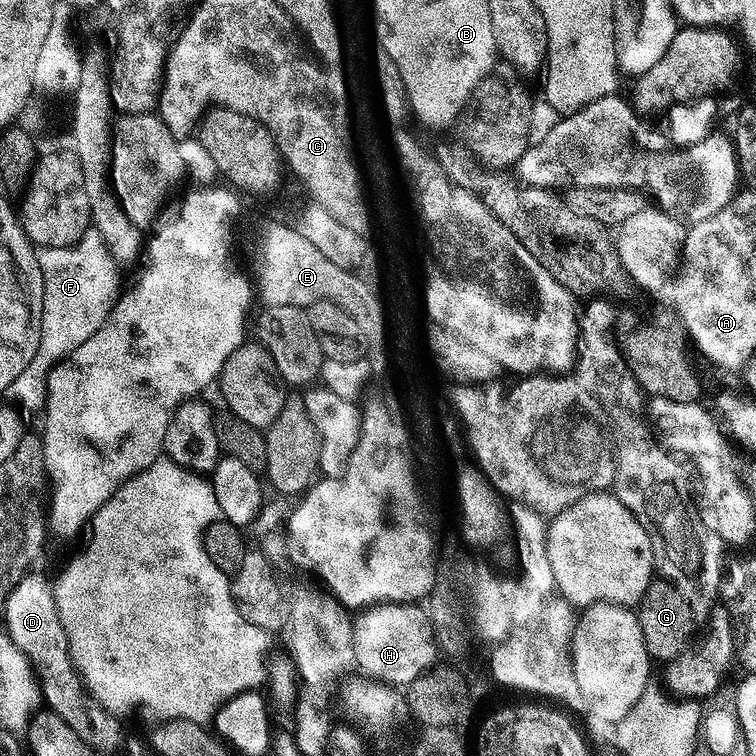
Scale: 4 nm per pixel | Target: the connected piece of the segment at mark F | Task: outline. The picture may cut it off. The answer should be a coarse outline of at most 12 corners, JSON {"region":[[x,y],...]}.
{"region":[[104,239],[36,248],[42,330],[10,389],[43,409],[48,375],[122,291]]}

